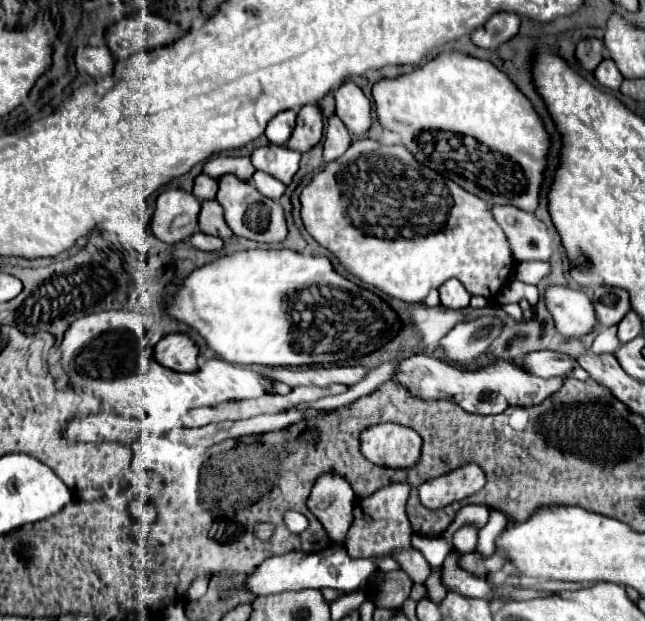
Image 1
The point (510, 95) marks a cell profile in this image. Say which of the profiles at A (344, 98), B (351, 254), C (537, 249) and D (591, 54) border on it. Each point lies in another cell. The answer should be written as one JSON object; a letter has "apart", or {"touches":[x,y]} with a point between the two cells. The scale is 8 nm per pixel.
{"A":{"touches":[373,106]},"B":{"touches":[442,175]},"C":{"touches":[514,206]},"D":"apart"}

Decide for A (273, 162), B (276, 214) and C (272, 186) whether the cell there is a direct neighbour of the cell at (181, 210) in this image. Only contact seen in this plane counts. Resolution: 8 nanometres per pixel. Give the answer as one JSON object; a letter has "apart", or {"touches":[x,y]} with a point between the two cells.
{"A":"apart","B":"apart","C":"apart"}

